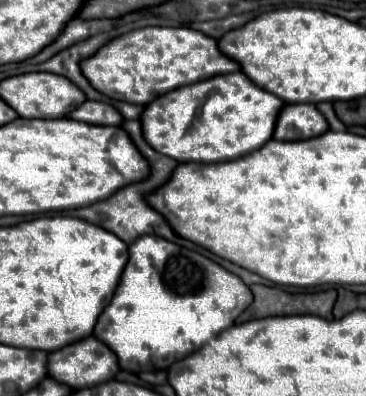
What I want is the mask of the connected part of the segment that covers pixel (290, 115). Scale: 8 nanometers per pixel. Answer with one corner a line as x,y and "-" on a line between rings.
286,104
276,120
274,140
308,140
328,130
326,118
314,104

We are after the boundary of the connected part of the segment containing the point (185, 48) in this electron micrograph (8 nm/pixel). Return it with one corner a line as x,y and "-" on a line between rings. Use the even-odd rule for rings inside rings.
148,26
122,34
104,44
96,54
80,62
88,82
112,100
144,106
154,98
218,74
238,72
238,62
218,50
218,42
192,28
158,28

